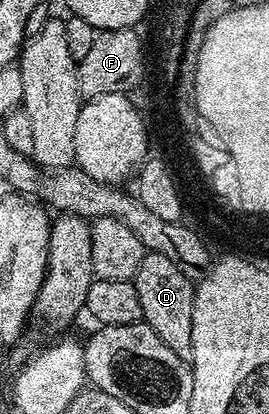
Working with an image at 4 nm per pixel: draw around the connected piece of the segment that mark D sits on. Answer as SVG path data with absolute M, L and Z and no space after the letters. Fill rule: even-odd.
M149 251L142 258L134 277L138 302L142 302L142 320L156 331L158 338L188 358L192 355L192 315L194 314L194 284L188 281L187 271L175 259Z

